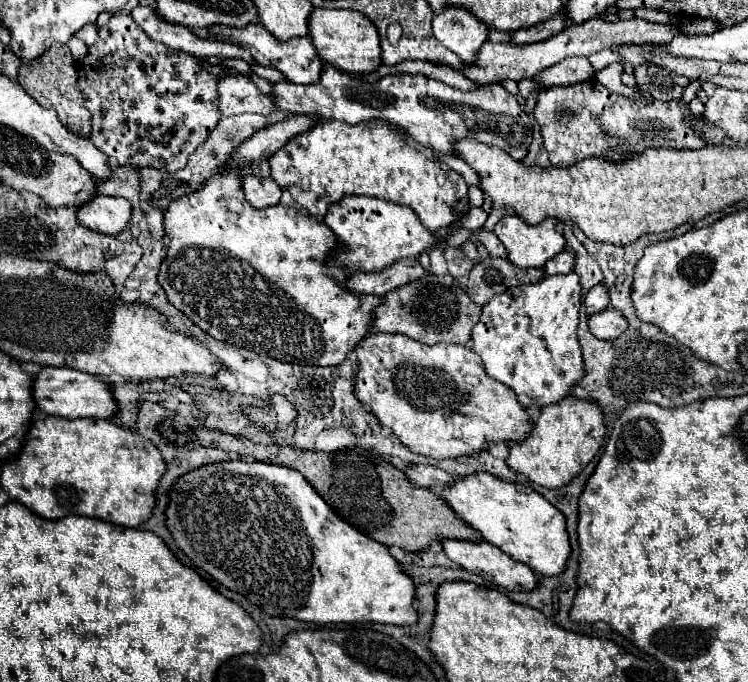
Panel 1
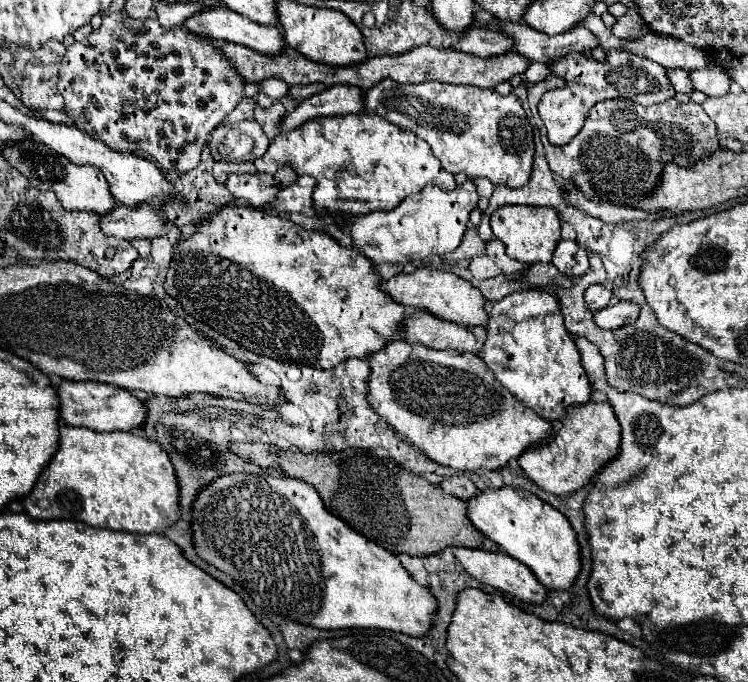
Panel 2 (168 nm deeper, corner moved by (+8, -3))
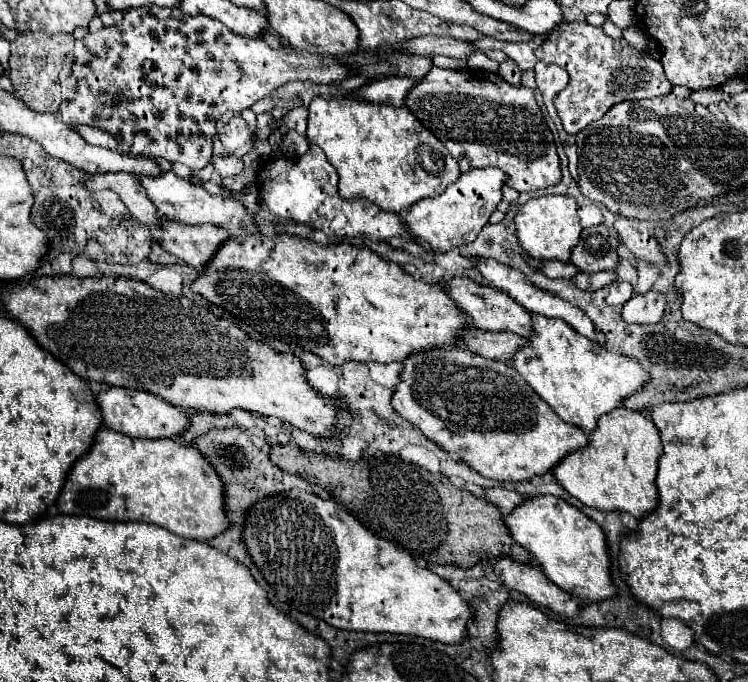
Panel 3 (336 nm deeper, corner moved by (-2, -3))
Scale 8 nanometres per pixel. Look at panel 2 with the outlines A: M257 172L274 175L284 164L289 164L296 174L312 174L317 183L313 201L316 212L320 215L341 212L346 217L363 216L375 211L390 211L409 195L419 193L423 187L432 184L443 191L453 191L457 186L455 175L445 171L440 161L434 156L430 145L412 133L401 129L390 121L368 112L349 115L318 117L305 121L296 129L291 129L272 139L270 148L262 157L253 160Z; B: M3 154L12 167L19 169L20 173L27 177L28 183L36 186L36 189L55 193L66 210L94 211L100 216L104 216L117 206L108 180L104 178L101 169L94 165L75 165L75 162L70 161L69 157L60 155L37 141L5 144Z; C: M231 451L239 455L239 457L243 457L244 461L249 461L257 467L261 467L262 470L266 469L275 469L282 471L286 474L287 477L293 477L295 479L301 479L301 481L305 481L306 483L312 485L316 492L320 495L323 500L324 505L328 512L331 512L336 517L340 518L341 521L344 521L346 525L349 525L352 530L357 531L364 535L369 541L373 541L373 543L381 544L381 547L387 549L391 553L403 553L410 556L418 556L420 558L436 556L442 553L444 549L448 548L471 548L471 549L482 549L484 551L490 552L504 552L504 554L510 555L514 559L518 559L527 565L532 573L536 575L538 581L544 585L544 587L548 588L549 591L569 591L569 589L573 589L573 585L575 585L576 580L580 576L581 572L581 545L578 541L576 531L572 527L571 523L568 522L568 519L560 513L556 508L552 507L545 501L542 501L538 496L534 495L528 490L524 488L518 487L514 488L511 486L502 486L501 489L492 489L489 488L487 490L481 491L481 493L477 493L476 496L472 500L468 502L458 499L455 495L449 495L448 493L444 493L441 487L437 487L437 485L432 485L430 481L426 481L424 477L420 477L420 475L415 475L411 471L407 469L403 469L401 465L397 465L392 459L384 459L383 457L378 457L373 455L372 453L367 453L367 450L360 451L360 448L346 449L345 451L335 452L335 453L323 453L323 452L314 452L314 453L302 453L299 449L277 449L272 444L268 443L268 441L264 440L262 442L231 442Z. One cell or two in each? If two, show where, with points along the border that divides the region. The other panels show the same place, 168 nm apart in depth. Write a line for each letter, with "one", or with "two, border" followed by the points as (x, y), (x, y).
A: one
B: one
C: two, border (468, 502), (467, 518), (485, 536), (493, 540), (501, 551)

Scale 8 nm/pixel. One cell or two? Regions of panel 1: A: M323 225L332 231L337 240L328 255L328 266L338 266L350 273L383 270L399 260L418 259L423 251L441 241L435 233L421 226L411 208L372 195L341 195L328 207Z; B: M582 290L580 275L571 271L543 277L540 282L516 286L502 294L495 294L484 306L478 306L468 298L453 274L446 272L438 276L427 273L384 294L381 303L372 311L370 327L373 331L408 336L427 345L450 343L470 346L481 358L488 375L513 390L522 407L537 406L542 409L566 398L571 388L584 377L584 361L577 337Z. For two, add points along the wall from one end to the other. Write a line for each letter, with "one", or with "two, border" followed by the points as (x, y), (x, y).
A: one
B: two, border (481, 306), (479, 318), (470, 331), (470, 345)

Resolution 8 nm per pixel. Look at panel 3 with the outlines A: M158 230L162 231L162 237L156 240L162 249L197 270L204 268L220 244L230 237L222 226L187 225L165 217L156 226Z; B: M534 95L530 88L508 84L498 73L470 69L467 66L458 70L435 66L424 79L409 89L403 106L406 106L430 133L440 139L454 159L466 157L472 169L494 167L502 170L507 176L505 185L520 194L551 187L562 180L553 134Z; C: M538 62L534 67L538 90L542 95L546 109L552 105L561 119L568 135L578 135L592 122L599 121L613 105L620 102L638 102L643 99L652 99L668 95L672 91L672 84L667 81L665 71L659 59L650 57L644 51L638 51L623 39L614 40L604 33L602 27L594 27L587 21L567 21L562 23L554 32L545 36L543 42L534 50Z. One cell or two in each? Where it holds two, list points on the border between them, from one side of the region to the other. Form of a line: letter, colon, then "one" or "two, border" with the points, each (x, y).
A: one
B: one
C: two, border (538, 62), (558, 64), (568, 75), (565, 85), (553, 96)

